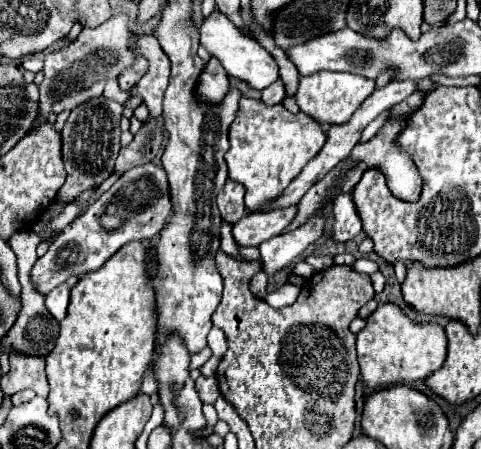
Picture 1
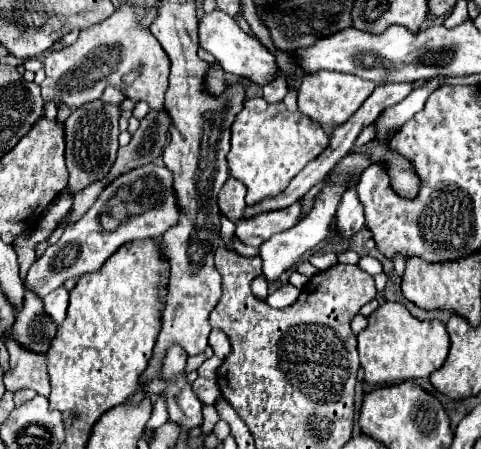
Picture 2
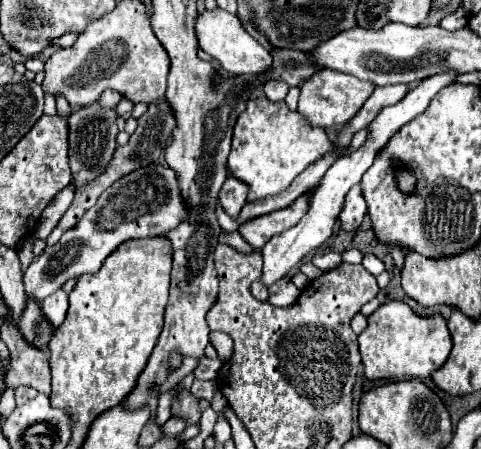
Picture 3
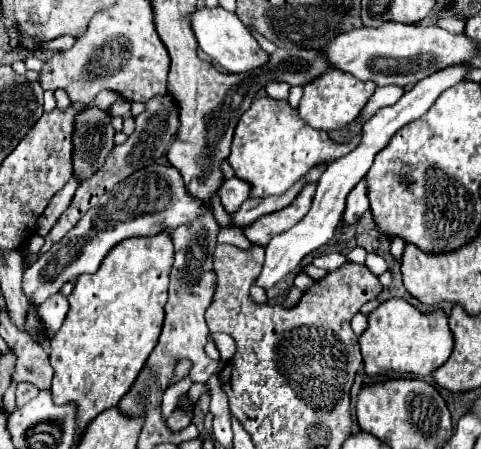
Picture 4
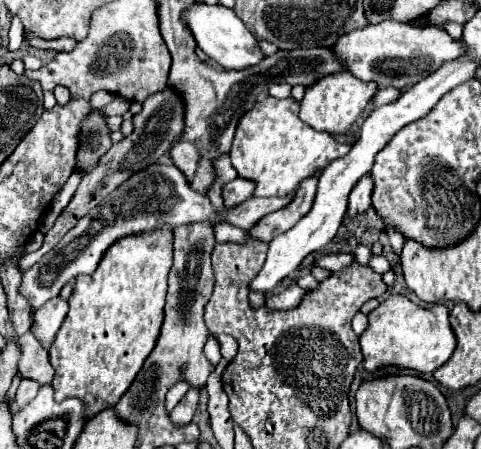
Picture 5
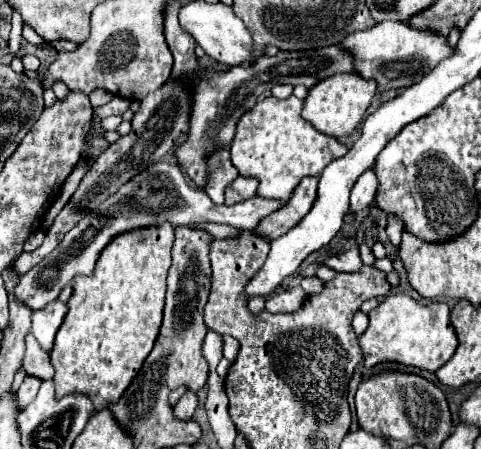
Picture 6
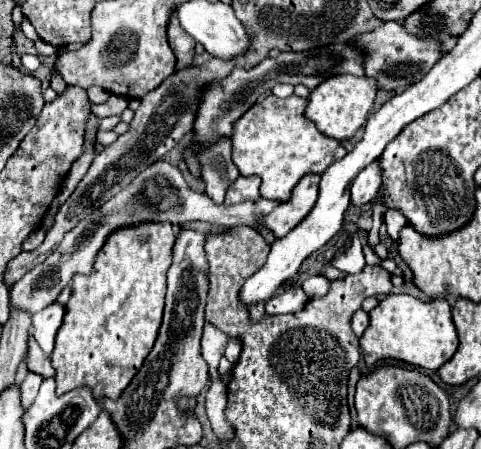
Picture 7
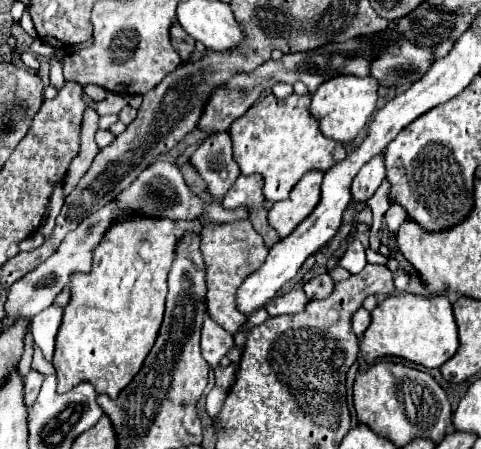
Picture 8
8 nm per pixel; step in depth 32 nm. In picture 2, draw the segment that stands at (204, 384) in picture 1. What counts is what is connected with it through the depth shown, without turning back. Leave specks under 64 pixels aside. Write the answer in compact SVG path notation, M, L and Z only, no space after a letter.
M196 378L194 384L192 384L192 388L194 388L194 392L198 394L198 398L200 398L202 402L210 402L210 404L214 404L216 398L220 396L216 378L210 378L210 380L208 380L208 378Z

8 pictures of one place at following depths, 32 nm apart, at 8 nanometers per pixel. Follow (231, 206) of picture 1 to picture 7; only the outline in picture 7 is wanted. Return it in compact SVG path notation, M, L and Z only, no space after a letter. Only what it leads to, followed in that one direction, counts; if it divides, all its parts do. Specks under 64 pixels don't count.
M238 176L226 190L226 200L224 204L226 206L232 206L232 204L240 204L240 202L246 202L246 200L258 200L260 198L260 178L258 176Z

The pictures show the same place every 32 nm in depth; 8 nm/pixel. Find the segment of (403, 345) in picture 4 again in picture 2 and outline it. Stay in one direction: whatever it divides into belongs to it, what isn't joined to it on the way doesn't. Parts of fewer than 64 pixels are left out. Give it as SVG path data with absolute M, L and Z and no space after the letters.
M398 302L378 306L378 310L368 316L368 326L358 334L358 354L364 370L364 382L372 386L428 378L444 364L448 348L450 338L440 320L420 322Z

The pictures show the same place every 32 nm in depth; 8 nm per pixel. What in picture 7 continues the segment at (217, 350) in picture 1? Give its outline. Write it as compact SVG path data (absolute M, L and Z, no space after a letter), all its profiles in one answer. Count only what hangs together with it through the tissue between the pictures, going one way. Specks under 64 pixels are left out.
M230 338L230 340L228 340L228 344L226 344L226 352L224 352L224 356L228 358L228 362L230 362L230 364L236 364L236 362L238 362L240 350L242 350L240 342L238 342L236 338Z

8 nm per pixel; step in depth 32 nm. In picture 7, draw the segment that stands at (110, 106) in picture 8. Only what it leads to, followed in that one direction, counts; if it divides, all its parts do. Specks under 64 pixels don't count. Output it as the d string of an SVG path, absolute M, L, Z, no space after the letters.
M111 94L110 98L104 104L92 104L92 111L98 118L104 118L112 115L121 115L122 112L128 107L129 98L116 94Z

